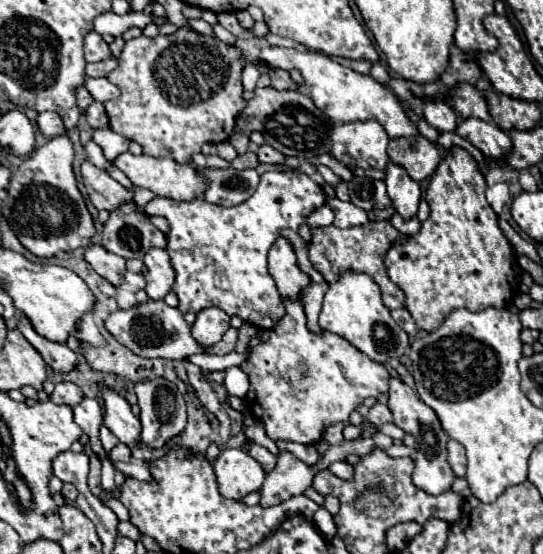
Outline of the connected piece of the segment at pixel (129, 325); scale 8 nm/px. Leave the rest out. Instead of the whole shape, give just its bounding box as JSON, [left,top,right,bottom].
[106,299,238,359]

